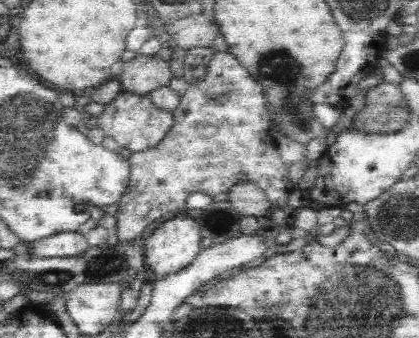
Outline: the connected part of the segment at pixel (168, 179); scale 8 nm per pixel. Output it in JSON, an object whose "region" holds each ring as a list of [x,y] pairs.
{"region":[[[227,50],[214,53],[208,66],[207,73],[189,84],[180,97],[178,106],[172,109],[176,114],[176,123],[164,141],[152,150],[132,153],[128,158],[129,181],[125,193],[119,197],[118,210],[114,215],[117,225],[112,231],[117,235],[117,246],[123,249],[130,265],[127,278],[120,285],[120,311],[127,312],[136,307],[143,280],[149,273],[144,264],[145,229],[165,213],[181,215],[187,212],[186,201],[192,193],[201,192],[213,198],[240,183],[252,183],[265,192],[272,209],[285,209],[289,194],[295,189],[295,185],[289,180],[289,166],[281,159],[277,147],[272,122],[261,95],[261,86],[253,81]]]}

